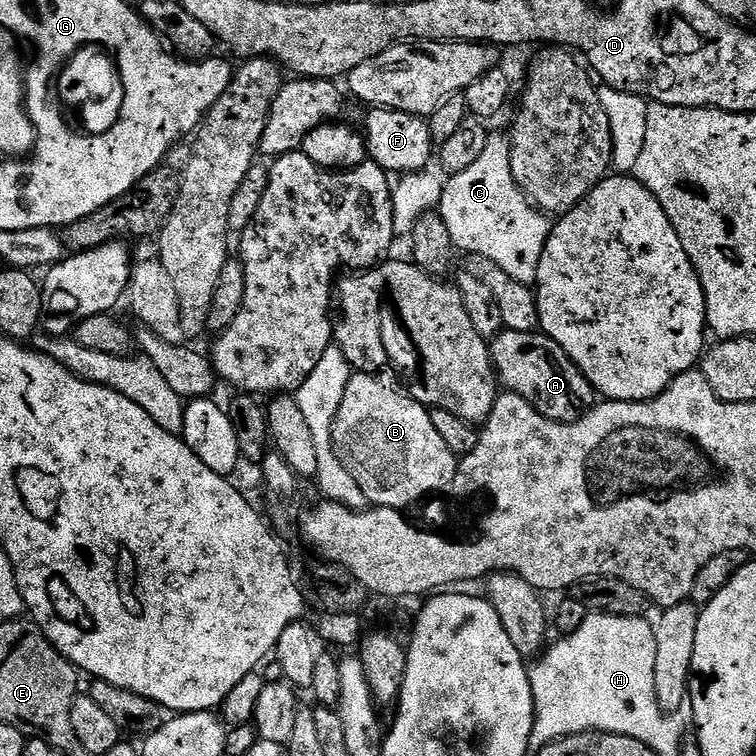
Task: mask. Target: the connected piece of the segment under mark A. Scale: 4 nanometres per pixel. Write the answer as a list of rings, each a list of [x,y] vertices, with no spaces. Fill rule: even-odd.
[[[537,330],[535,332],[500,333],[491,341],[492,366],[499,383],[507,391],[517,392],[538,414],[559,424],[569,424],[585,419],[588,411],[598,401],[598,393],[592,383],[584,377],[582,370],[551,338]]]

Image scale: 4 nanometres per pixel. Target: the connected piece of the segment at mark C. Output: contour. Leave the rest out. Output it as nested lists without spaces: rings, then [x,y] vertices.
[[[489,135],[486,150],[482,150],[478,162],[474,162],[470,170],[447,177],[438,211],[459,251],[461,248],[468,256],[482,254],[482,258],[490,258],[490,262],[502,266],[514,282],[535,285],[538,262],[548,240],[550,220],[534,207],[514,182],[512,145],[507,135]]]

